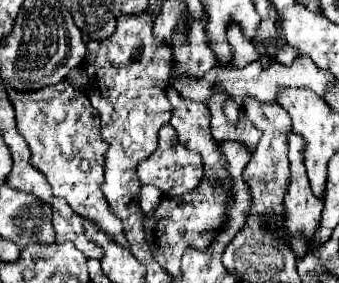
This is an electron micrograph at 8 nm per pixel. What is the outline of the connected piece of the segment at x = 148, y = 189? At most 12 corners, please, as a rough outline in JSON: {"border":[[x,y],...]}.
{"border":[[153,186],[141,188],[139,206],[147,214],[161,202],[161,192]]}

